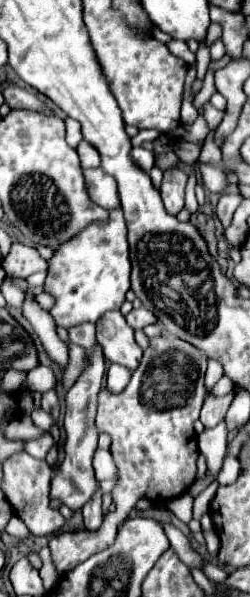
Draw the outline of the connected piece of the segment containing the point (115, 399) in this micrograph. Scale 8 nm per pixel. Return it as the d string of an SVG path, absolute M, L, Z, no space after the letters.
M164 334L150 338L150 346L144 350L140 366L120 394L102 388L96 426L100 432L112 436L112 456L118 464L118 480L112 490L116 512L106 514L104 524L96 532L82 530L52 536L50 550L60 576L88 560L92 554L114 544L116 528L126 520L136 506L136 500L170 500L184 494L194 484L198 440L192 424L198 420L206 398L206 364L208 356L202 350L178 340L176 336Z

